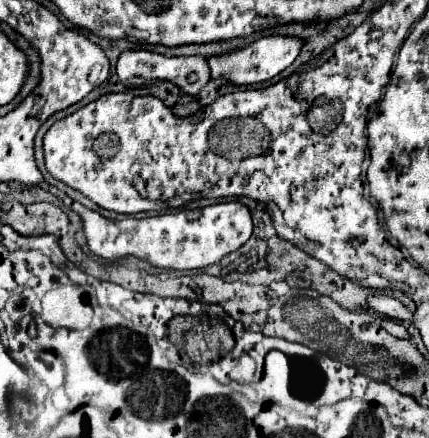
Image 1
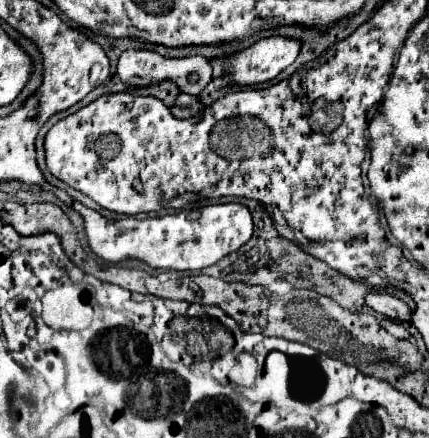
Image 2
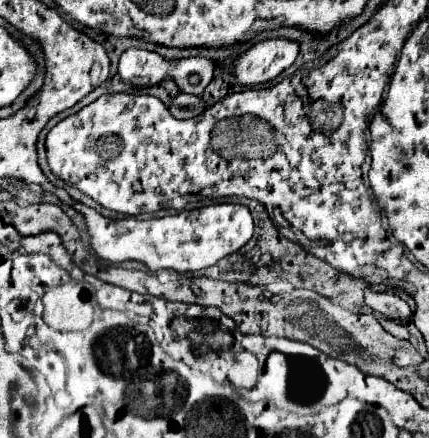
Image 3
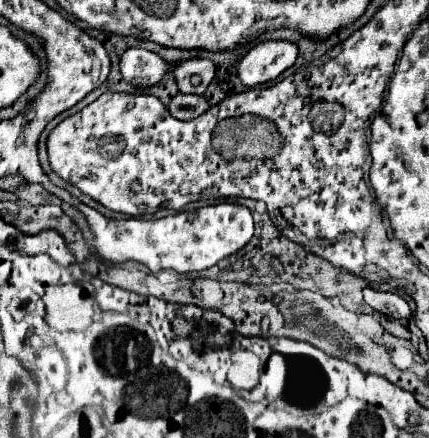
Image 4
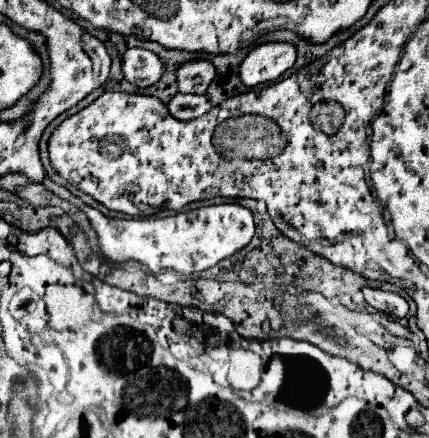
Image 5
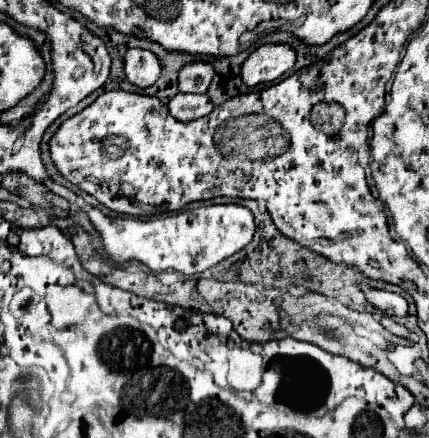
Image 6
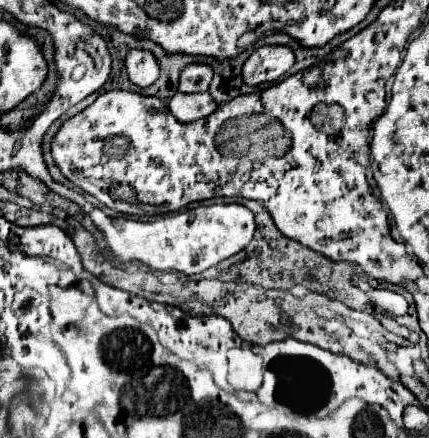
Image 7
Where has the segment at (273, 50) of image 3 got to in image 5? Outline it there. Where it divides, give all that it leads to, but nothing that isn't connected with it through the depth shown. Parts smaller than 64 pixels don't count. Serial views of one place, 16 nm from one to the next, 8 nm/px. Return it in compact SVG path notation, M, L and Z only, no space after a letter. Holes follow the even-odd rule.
M286 42L256 46L240 64L240 78L246 86L272 82L294 66L296 48Z

